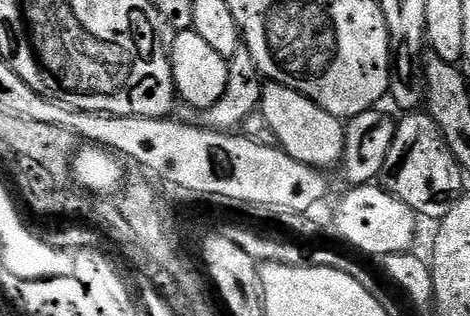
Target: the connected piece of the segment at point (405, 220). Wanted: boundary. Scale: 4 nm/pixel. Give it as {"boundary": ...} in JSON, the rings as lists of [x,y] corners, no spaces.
{"boundary":[[[376,183],[357,185],[348,191],[341,201],[335,202],[334,232],[342,240],[349,241],[354,248],[364,253],[373,253],[377,259],[383,259],[389,253],[406,253],[413,248],[418,214],[402,203],[402,199]]]}

